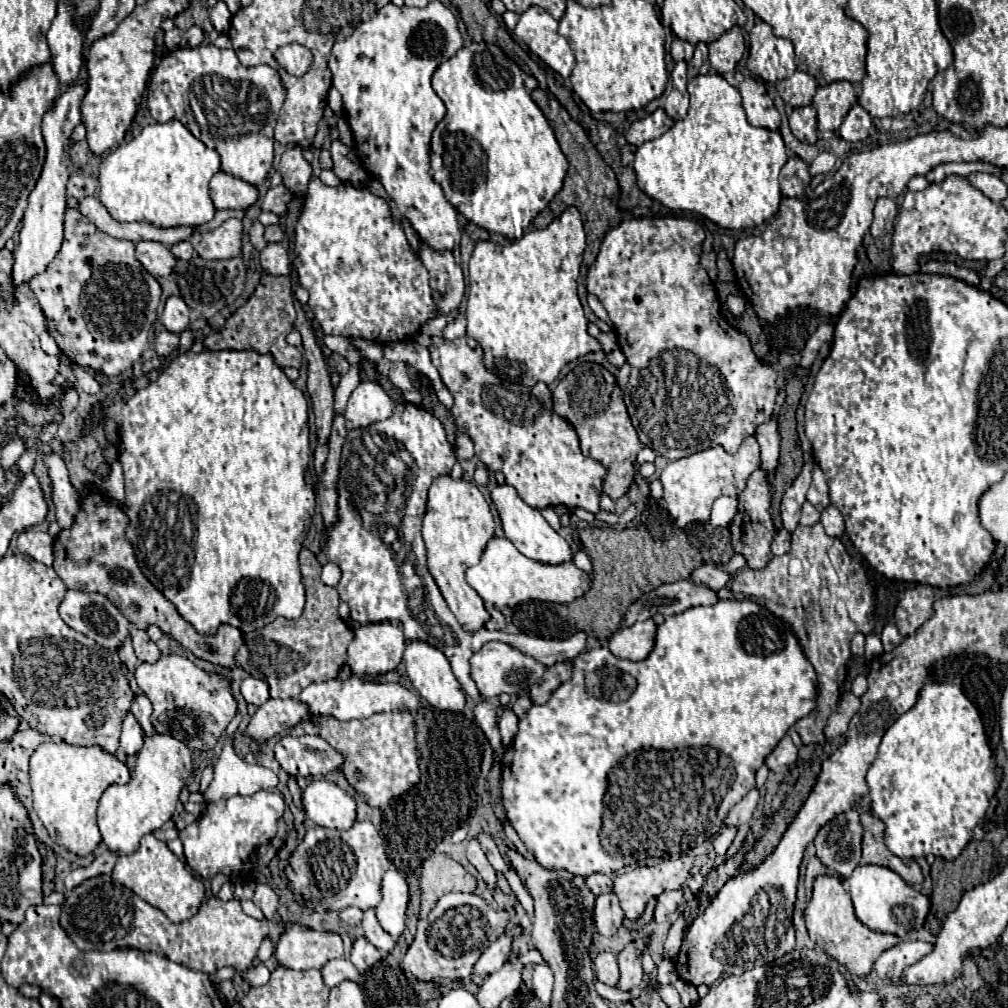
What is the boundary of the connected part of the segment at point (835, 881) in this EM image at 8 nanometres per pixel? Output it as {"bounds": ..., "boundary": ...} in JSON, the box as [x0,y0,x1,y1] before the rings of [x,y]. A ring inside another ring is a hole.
{"bounds":[804,873,902,977],"boundary":[[[822,873],[816,877],[812,897],[808,899],[808,905],[804,911],[804,921],[806,921],[810,939],[814,939],[816,945],[820,945],[830,957],[834,957],[838,963],[842,963],[852,975],[866,977],[872,971],[876,957],[882,951],[886,951],[902,941],[900,937],[892,937],[890,933],[876,933],[876,931],[868,929],[856,917],[850,893],[846,891],[842,879],[832,873]]]}

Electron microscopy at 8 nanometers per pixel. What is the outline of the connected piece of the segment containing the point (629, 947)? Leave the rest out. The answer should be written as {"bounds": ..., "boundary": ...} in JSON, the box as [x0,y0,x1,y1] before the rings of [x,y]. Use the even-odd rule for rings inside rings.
{"bounds":[618,933,652,991],"boundary":[[[644,933],[644,937],[626,943],[626,947],[618,953],[618,965],[620,965],[618,989],[630,991],[642,983],[644,969],[642,969],[640,957],[648,951],[650,937],[652,937],[652,933]]]}

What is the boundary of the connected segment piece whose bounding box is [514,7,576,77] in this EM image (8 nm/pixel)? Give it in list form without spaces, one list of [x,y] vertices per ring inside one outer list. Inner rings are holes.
[[[530,7],[520,15],[514,35],[522,39],[548,67],[562,77],[570,77],[576,67],[576,59],[568,41],[558,35],[558,21],[550,13],[540,7]]]

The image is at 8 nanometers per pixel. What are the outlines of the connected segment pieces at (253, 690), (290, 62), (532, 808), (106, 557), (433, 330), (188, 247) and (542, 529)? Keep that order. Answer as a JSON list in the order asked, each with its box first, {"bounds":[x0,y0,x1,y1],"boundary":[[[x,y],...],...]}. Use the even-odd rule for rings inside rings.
[{"bounds":[242,677,270,707],"boundary":[[[246,677],[242,681],[242,697],[246,699],[246,703],[258,707],[262,703],[266,703],[270,699],[268,695],[268,685],[260,679],[254,679],[254,677]]]},{"bounds":[274,45,312,75],"boundary":[[[284,45],[274,53],[280,67],[284,67],[290,75],[304,75],[312,63],[312,53],[302,45]]]},{"bounds":[501,599,816,875],"boundary":[[[726,599],[718,601],[712,607],[690,607],[678,615],[666,617],[656,631],[656,645],[652,653],[644,661],[626,661],[614,657],[606,647],[590,649],[580,653],[572,661],[572,679],[562,683],[552,691],[550,699],[544,705],[532,705],[524,719],[518,723],[518,737],[505,749],[501,763],[502,771],[502,805],[506,809],[506,817],[516,829],[518,837],[526,845],[526,849],[536,857],[536,861],[546,869],[566,869],[570,873],[592,875],[604,873],[612,875],[624,865],[644,861],[646,857],[664,857],[674,853],[684,853],[712,835],[720,831],[724,825],[724,817],[732,805],[736,805],[750,789],[754,789],[754,773],[762,767],[766,755],[778,745],[780,737],[802,717],[816,709],[816,671],[812,663],[804,657],[804,647],[792,633],[786,621],[780,617],[772,617],[768,609],[756,605],[756,601],[736,601]],[[706,765],[716,765],[716,775],[712,781],[712,773],[706,771]],[[696,773],[696,783],[688,783],[686,777]],[[586,815],[594,815],[594,827],[586,829]]]},{"bounds":[54,493,242,667],"boundary":[[[92,493],[80,501],[80,513],[74,519],[72,529],[62,531],[54,541],[54,571],[66,583],[68,589],[78,591],[96,591],[106,597],[124,613],[124,617],[140,629],[148,625],[158,625],[162,633],[176,639],[182,647],[192,651],[198,659],[210,661],[218,667],[236,667],[236,653],[240,649],[242,633],[236,627],[220,625],[216,635],[200,635],[196,629],[186,623],[174,605],[142,575],[132,545],[124,539],[124,529],[128,517],[120,507],[110,507],[104,497]]]},{"bounds":[422,311,458,337],"boundary":[[[452,311],[450,315],[446,315],[446,317],[440,317],[440,319],[430,319],[424,327],[422,327],[422,333],[426,333],[426,335],[430,335],[430,337],[434,337],[434,335],[438,335],[438,333],[442,333],[444,331],[444,327],[454,319],[458,315],[458,311]]]},{"bounds":[170,241,194,261],"boundary":[[[180,241],[180,243],[172,245],[170,249],[172,249],[172,253],[174,253],[174,257],[176,257],[176,259],[190,261],[190,259],[194,257],[194,249],[192,249],[192,243],[190,243],[190,241]]]},{"bounds":[492,485,574,565],"boundary":[[[496,485],[492,489],[492,501],[498,509],[502,527],[504,527],[504,535],[508,541],[512,541],[512,545],[526,557],[530,557],[532,561],[538,563],[548,563],[548,565],[560,565],[564,561],[574,561],[574,553],[570,549],[570,545],[546,523],[546,519],[540,515],[538,509],[532,509],[530,505],[526,505],[514,487],[510,485]]]}]

